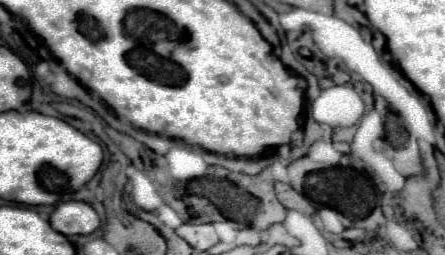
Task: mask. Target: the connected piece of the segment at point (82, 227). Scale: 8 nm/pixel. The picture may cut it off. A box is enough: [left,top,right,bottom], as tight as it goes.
[50,202,100,236]

